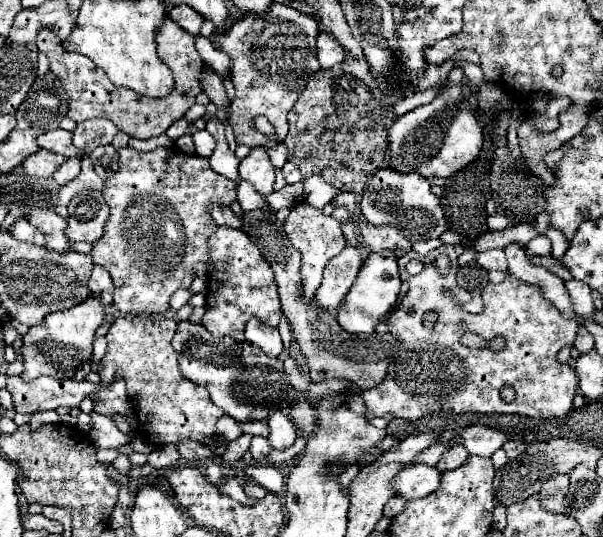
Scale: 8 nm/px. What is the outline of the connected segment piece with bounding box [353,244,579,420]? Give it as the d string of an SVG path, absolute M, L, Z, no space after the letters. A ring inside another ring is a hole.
M443 244L427 256L407 252L399 258L401 280L409 288L401 298L399 308L387 318L389 332L393 332L401 342L399 354L393 364L389 364L389 372L377 388L365 392L353 388L353 392L363 396L365 406L375 416L391 412L405 420L417 420L441 410L455 414L521 414L529 418L567 416L573 408L579 380L571 366L557 362L557 352L565 346L573 346L579 322L565 318L553 302L543 298L539 286L525 284L511 274L507 274L499 284L487 284L481 290L483 312L469 314L461 304L473 300L473 296L457 284L457 268L457 254L449 244ZM437 254L445 254L451 260L447 276L433 266ZM409 260L423 262L423 270L411 276L405 270ZM467 332L477 334L485 342L491 342L495 336L503 336L507 346L505 350L491 350L489 346L469 348L461 342ZM503 386L511 386L515 390L515 400L509 404L501 398Z

